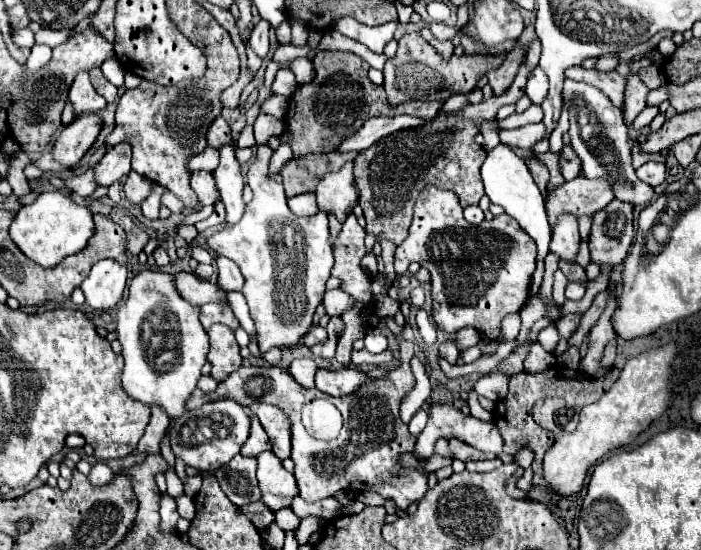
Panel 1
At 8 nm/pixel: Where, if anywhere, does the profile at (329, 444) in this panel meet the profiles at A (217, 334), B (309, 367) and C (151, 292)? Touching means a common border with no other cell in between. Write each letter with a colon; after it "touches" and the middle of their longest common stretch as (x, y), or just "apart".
A: touches (231, 373)
B: touches (298, 381)
C: touches (189, 397)

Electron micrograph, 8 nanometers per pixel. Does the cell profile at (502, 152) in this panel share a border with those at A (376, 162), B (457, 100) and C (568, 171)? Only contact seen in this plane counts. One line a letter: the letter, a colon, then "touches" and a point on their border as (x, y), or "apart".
A: touches (480, 173)
B: apart
C: apart

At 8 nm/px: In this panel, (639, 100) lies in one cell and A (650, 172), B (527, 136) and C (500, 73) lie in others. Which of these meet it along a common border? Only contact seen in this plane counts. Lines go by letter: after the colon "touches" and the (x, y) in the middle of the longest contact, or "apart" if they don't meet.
A: apart
B: apart
C: apart

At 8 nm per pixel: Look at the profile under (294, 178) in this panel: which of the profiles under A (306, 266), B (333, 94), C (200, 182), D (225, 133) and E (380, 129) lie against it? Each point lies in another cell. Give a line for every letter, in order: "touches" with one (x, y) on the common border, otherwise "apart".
A: touches (284, 191)
B: touches (313, 153)
C: apart
D: apart
E: touches (348, 151)

